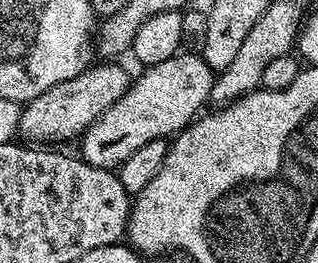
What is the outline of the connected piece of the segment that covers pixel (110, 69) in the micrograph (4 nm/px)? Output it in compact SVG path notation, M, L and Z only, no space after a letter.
M105 60L102 66L90 65L79 76L71 76L71 80L63 80L63 84L55 84L55 88L43 92L43 96L35 96L35 100L24 103L21 107L17 134L25 137L22 139L29 144L61 144L57 142L69 142L72 138L73 141L80 139L87 127L95 124L95 120L99 120L99 116L103 116L103 112L107 112L111 104L118 102L129 91L131 74L113 62L116 61Z

